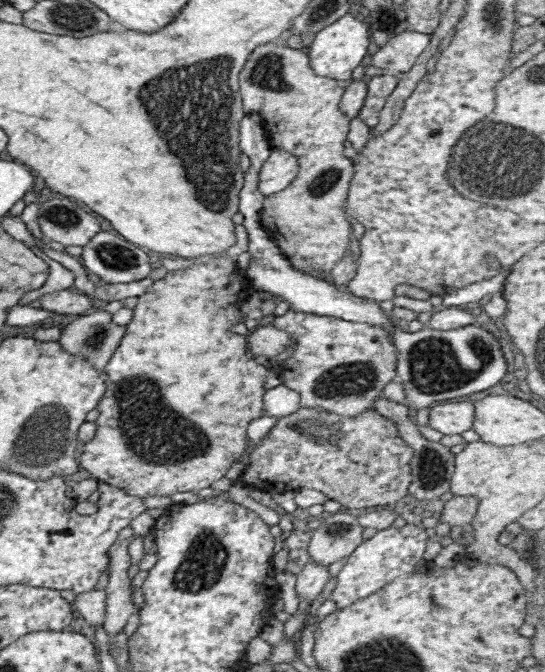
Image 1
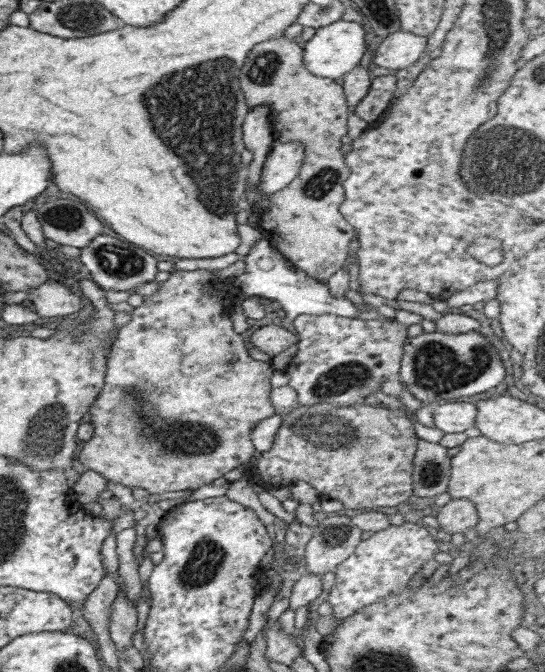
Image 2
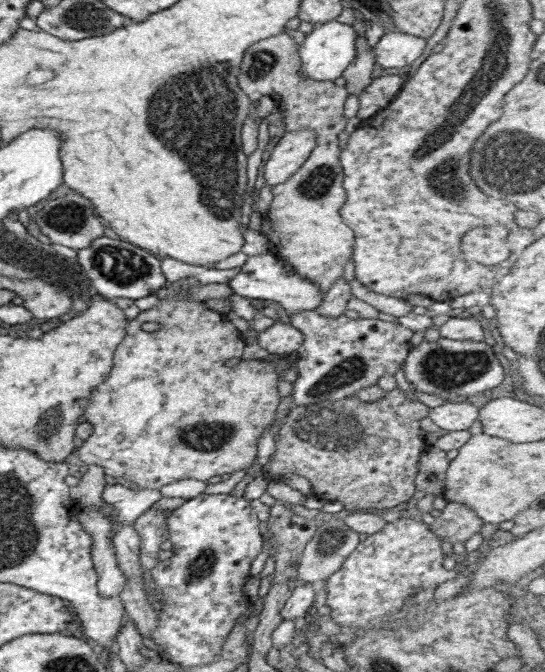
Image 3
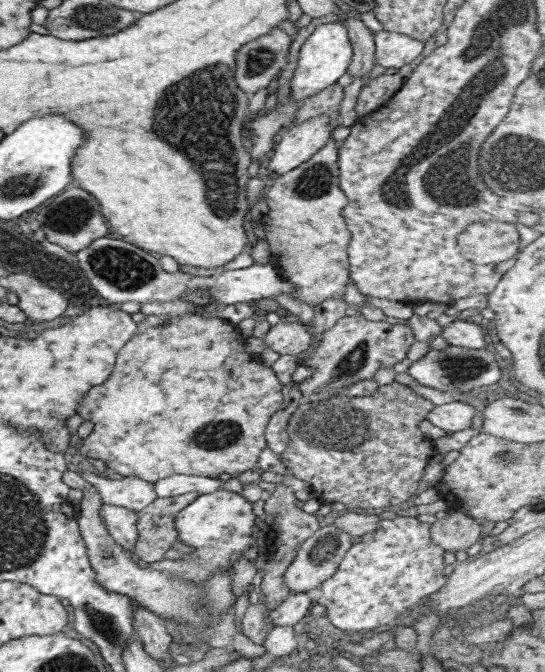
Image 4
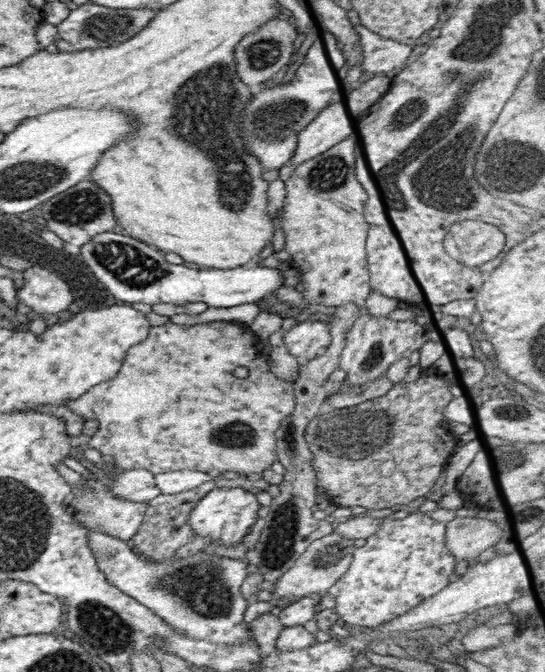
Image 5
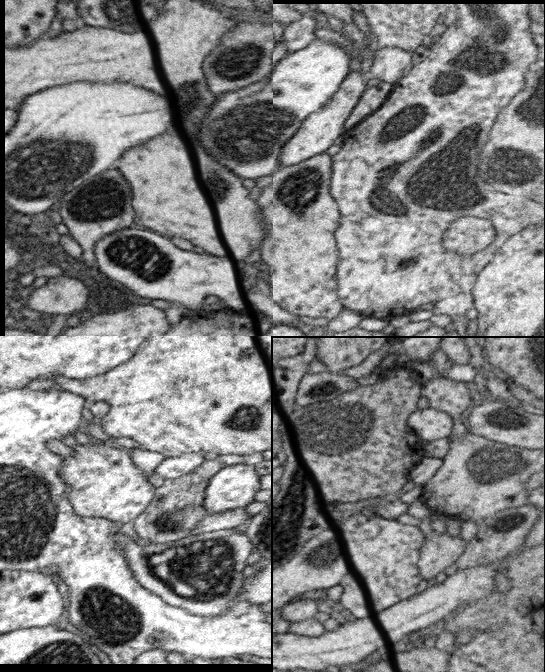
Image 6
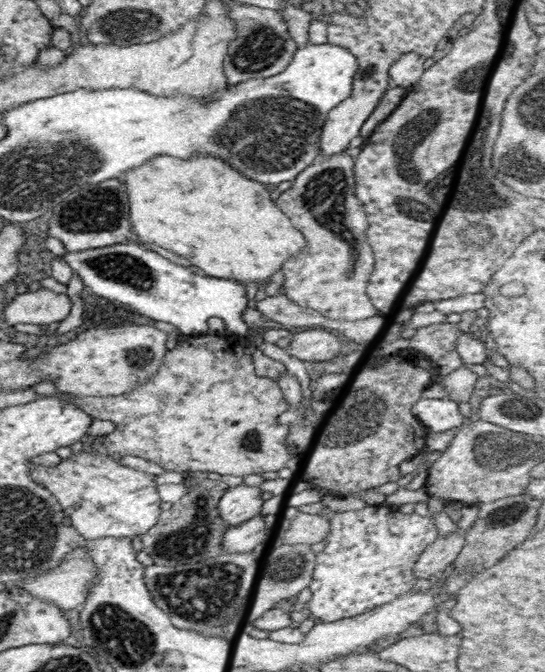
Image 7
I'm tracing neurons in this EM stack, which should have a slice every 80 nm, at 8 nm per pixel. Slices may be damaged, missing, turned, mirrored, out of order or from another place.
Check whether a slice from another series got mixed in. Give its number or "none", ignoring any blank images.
none

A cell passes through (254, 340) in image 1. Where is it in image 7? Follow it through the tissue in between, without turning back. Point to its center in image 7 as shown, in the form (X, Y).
(311, 346)

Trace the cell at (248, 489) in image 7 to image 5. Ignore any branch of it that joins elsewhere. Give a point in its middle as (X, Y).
(225, 516)

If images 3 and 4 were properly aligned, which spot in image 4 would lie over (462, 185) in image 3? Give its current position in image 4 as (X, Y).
(462, 185)

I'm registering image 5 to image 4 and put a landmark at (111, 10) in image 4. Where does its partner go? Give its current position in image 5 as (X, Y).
(114, 17)

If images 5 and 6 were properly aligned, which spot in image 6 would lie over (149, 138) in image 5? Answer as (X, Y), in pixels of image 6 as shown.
(159, 130)

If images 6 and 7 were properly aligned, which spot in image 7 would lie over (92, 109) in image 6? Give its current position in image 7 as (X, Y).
(83, 123)

